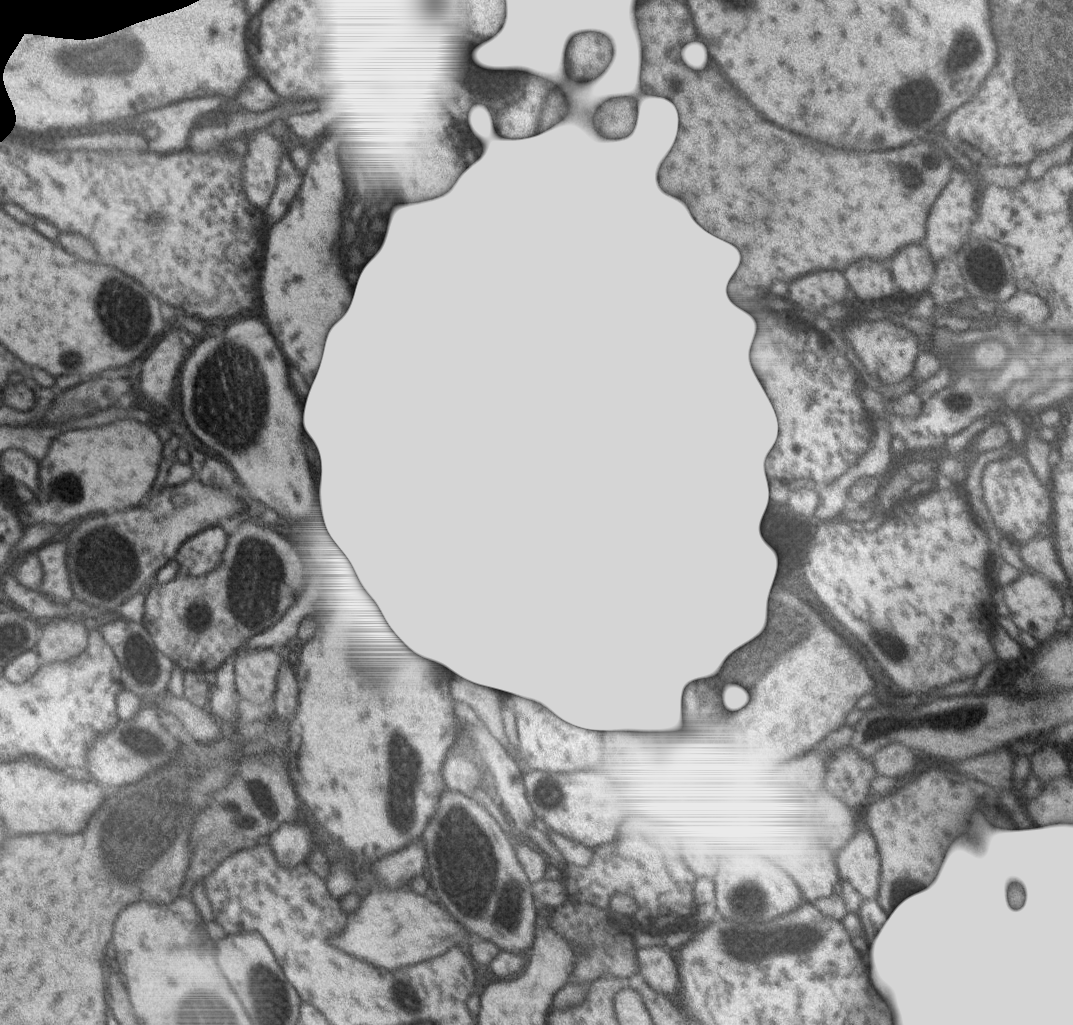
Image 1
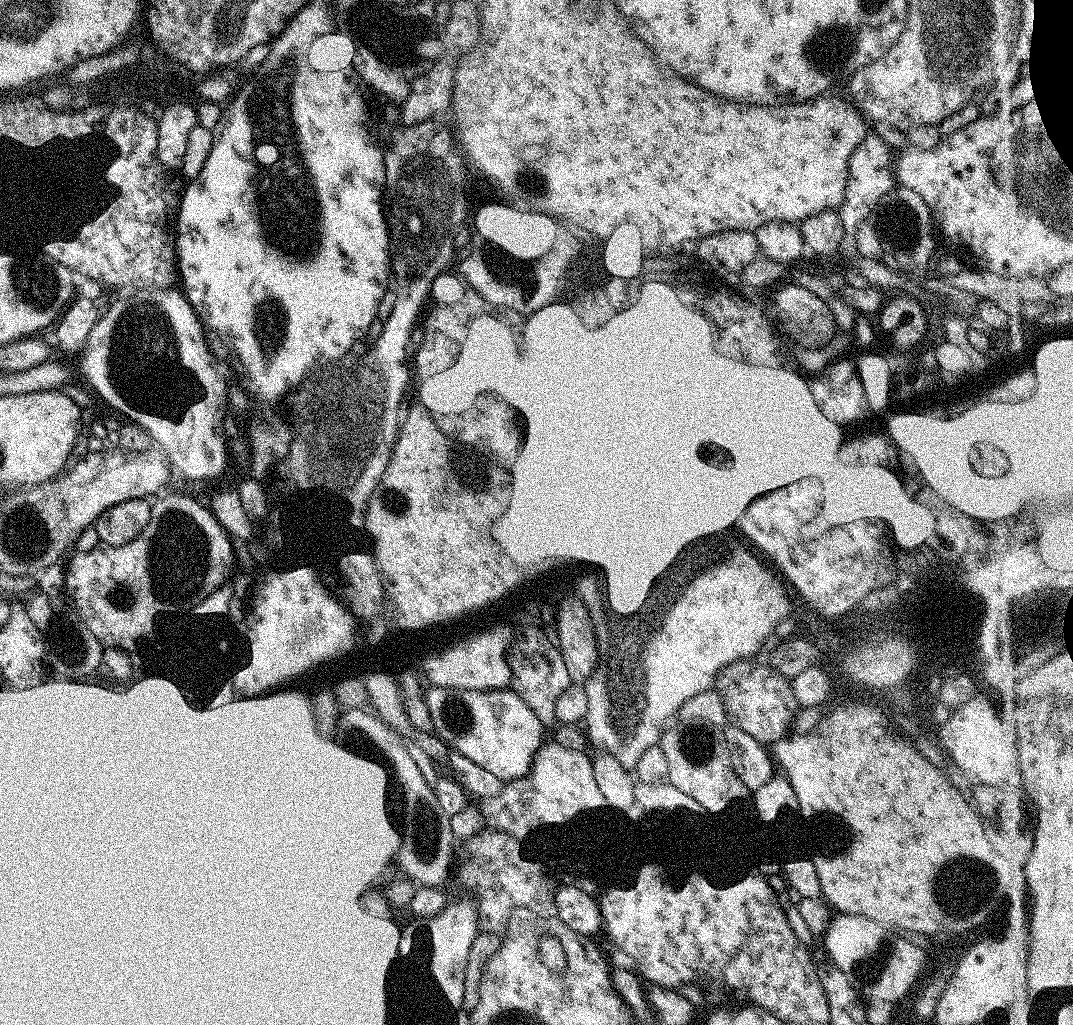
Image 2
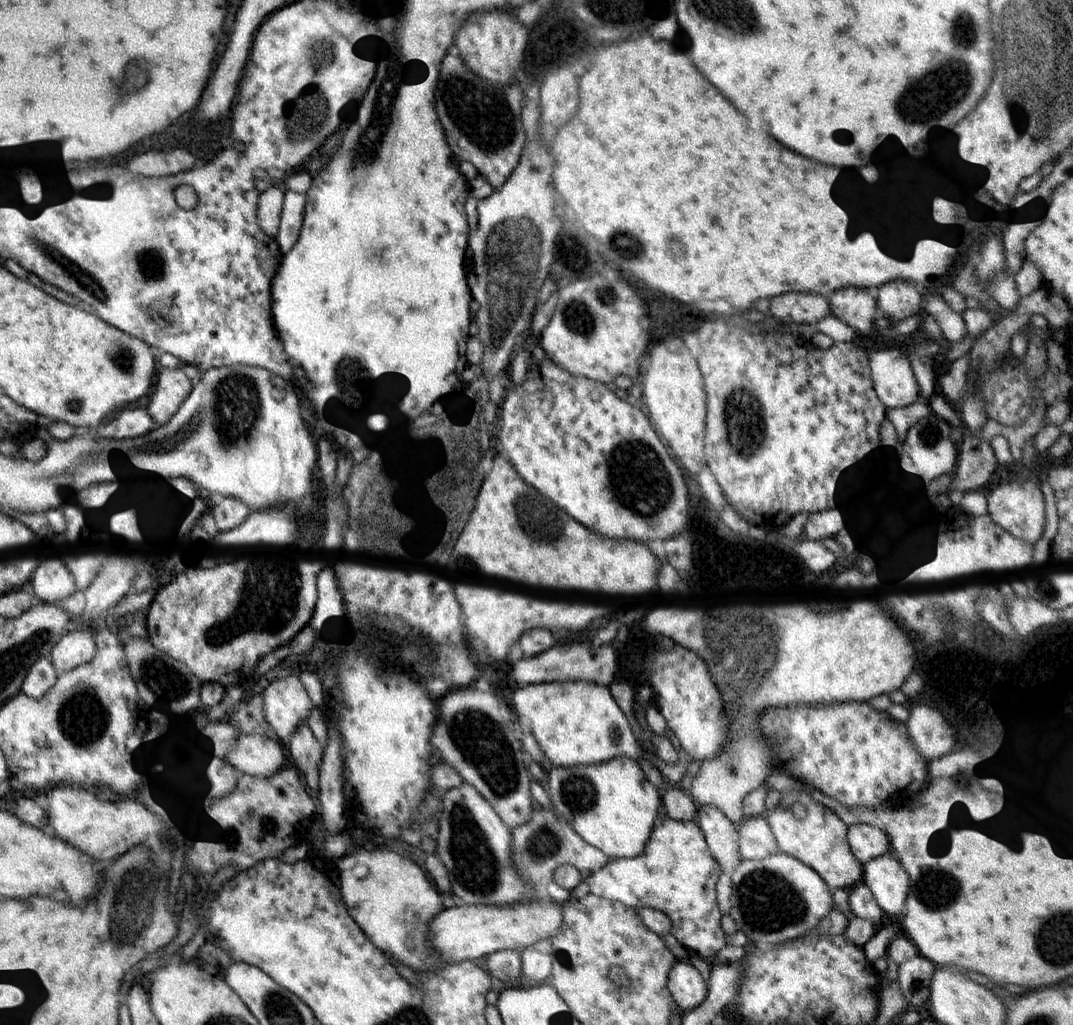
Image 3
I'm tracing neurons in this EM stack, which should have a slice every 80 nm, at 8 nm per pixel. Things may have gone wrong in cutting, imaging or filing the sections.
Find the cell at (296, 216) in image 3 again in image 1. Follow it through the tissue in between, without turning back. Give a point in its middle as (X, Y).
(289, 180)

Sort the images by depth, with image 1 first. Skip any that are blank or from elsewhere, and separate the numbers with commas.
1, 2, 3

